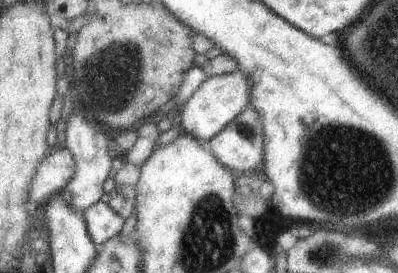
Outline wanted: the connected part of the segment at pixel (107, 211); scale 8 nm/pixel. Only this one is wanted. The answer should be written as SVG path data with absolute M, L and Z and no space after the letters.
M101 200L84 212L84 218L88 234L92 238L92 242L97 245L102 245L106 240L114 238L125 223L125 219L118 216L108 203Z

